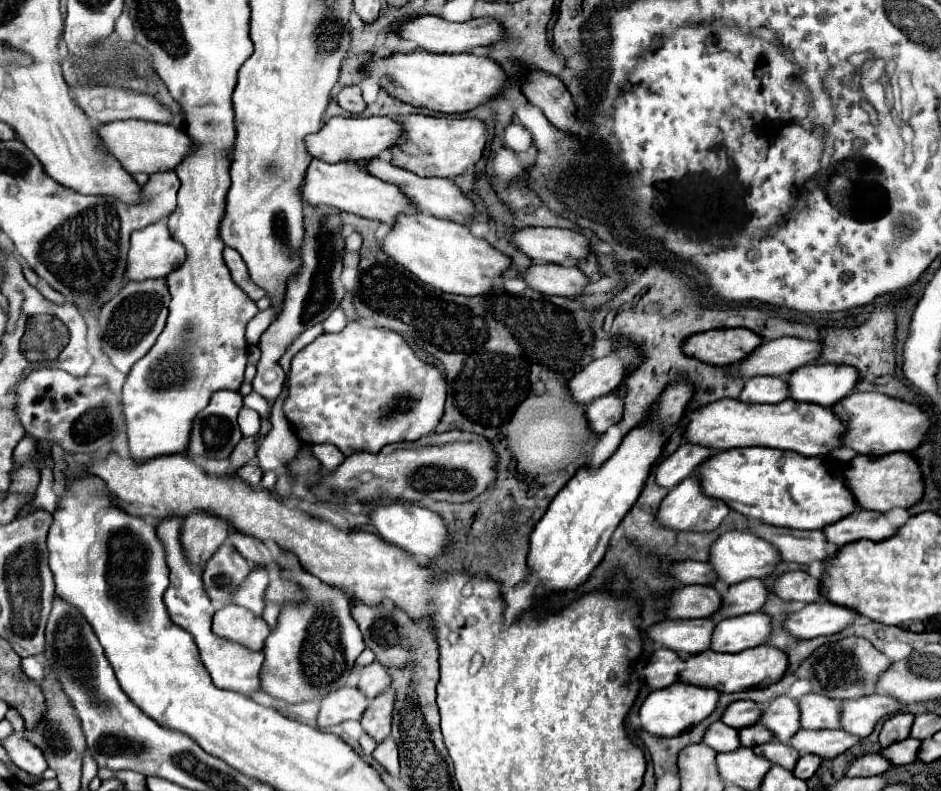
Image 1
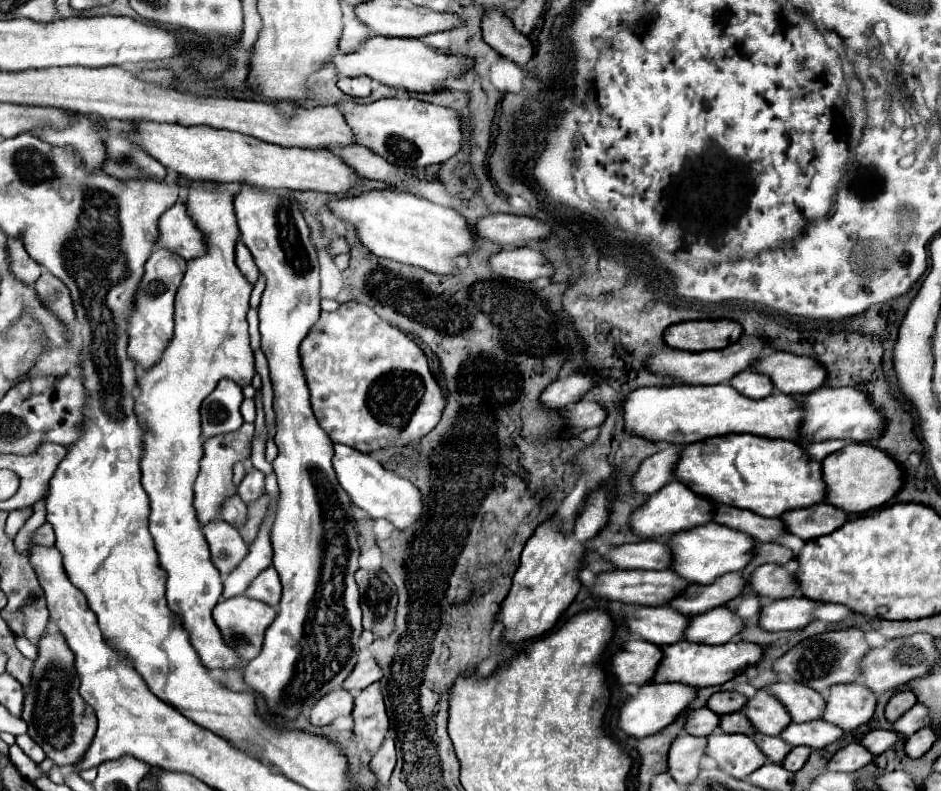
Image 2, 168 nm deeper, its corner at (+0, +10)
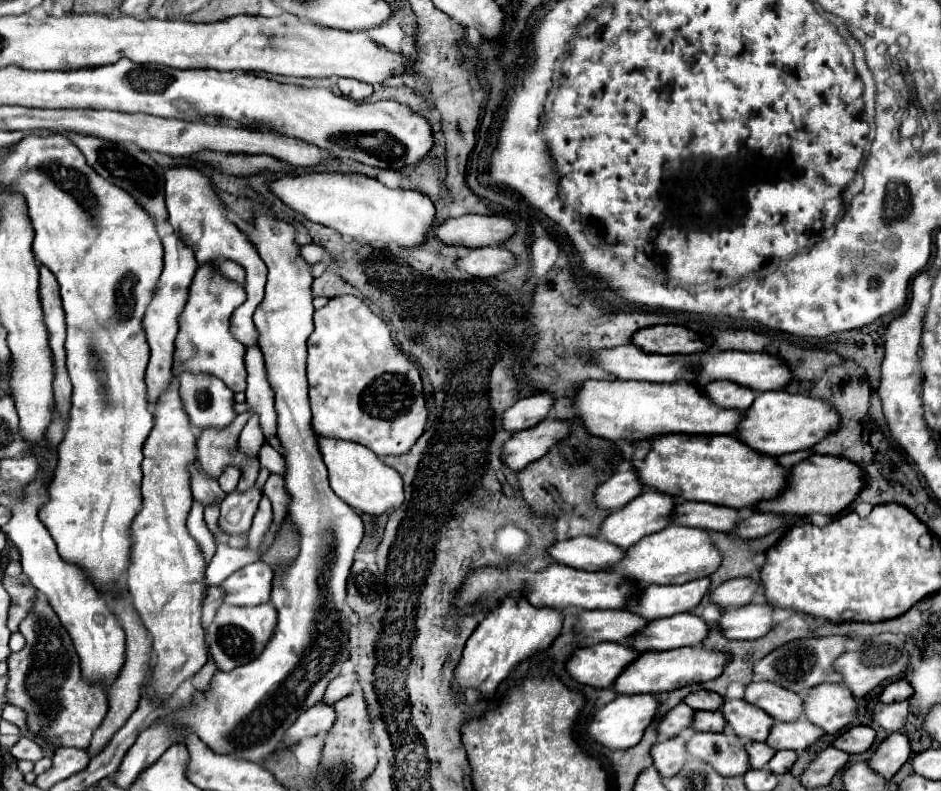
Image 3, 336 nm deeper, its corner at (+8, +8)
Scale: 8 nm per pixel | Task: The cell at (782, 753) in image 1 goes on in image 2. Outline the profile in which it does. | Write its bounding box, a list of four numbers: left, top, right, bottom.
[753,733,791,763]

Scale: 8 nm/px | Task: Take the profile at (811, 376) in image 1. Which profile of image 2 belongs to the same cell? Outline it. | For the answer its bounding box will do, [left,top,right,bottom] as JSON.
[753,351,825,395]

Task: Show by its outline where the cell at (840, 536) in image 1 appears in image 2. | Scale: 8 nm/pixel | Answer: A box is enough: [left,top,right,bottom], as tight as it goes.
[781,503,847,541]

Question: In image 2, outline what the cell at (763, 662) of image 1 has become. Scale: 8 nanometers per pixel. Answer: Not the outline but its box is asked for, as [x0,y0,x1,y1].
[653,641,763,689]

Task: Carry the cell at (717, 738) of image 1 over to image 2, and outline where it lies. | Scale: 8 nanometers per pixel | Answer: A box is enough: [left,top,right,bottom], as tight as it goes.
[685,707,719,737]

